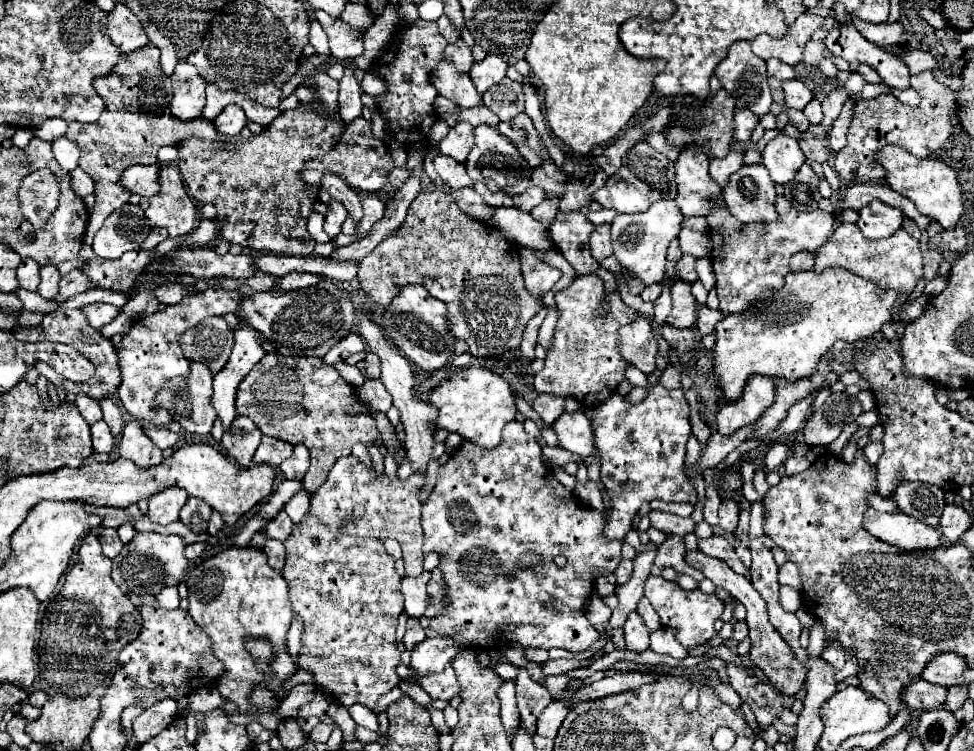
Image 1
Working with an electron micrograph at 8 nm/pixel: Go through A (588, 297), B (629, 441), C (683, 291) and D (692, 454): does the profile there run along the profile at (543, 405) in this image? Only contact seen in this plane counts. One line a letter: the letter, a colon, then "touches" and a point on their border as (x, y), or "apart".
A: touches (552, 393)
B: apart
C: apart
D: apart

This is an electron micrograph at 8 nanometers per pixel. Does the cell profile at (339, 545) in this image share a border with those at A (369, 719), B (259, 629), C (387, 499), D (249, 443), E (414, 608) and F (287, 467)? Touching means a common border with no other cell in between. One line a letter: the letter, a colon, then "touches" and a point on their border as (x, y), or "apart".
A: touches (360, 703)
B: touches (288, 591)
C: touches (341, 531)
D: apart
E: touches (401, 593)
F: apart

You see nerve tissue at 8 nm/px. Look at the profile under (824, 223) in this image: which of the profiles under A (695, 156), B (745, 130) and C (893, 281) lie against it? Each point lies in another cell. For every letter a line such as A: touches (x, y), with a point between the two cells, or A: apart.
A: touches (713, 207)
B: apart
C: touches (829, 237)

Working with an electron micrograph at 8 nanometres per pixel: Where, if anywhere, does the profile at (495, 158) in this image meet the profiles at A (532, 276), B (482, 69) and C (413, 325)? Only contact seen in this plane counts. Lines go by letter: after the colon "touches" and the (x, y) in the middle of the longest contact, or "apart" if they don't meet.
A: apart
B: apart
C: apart

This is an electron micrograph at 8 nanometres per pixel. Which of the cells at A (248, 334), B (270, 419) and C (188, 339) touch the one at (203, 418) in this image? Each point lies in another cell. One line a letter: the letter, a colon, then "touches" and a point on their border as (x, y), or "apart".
A: touches (210, 398)
B: apart
C: touches (204, 365)

